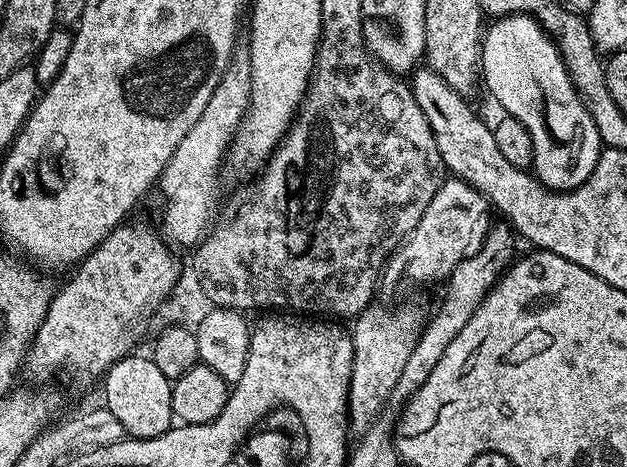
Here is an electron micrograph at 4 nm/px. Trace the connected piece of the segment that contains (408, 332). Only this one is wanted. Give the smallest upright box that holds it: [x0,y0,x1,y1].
[347,304,425,437]

